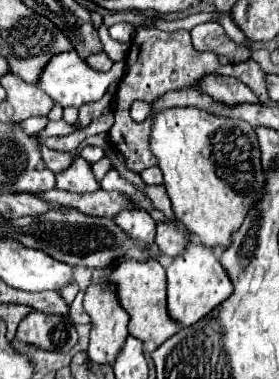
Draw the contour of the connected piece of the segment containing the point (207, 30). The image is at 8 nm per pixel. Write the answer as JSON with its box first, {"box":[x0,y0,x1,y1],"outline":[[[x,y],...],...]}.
{"box":[192,21,250,63],"outline":[[[206,21],[196,25],[192,31],[192,43],[198,51],[212,51],[216,55],[226,55],[232,63],[246,61],[250,57],[250,47],[236,45],[228,39],[218,21]]]}

